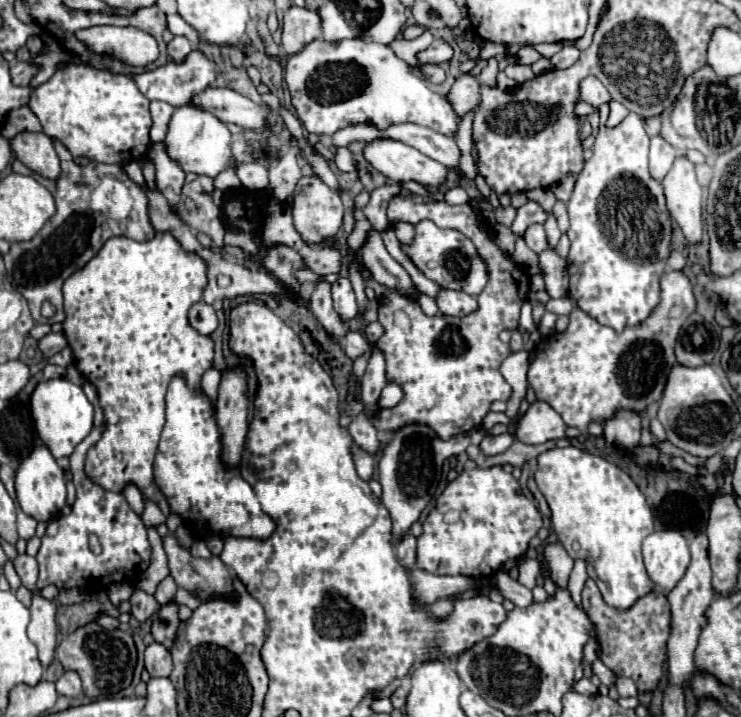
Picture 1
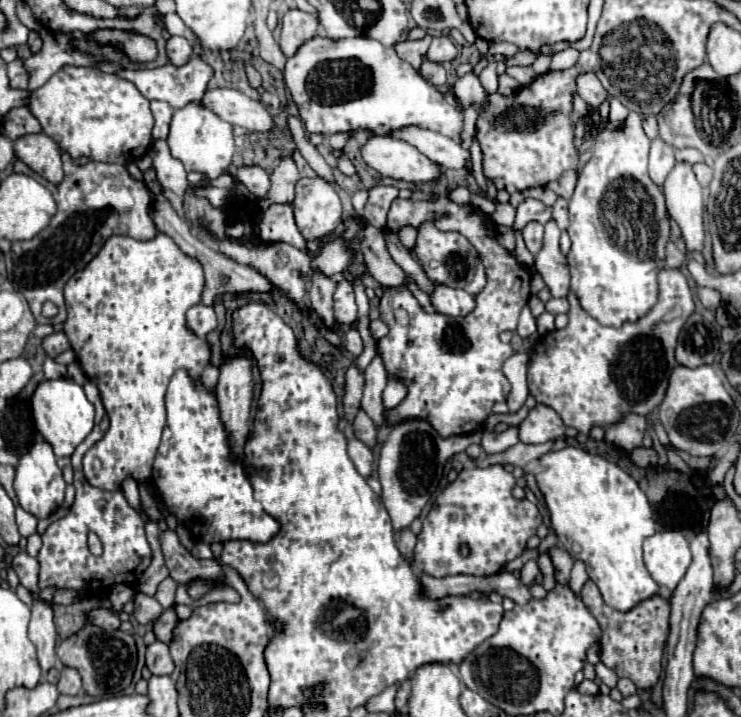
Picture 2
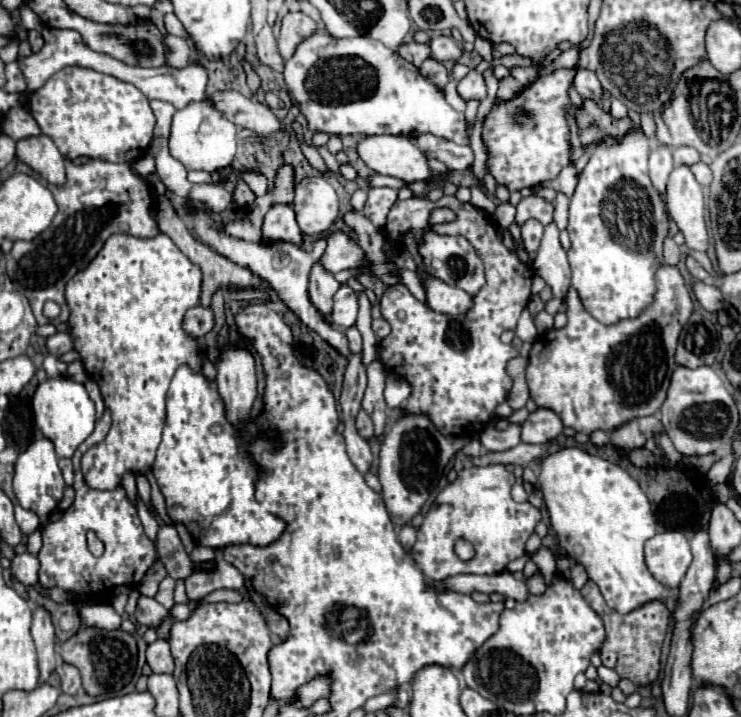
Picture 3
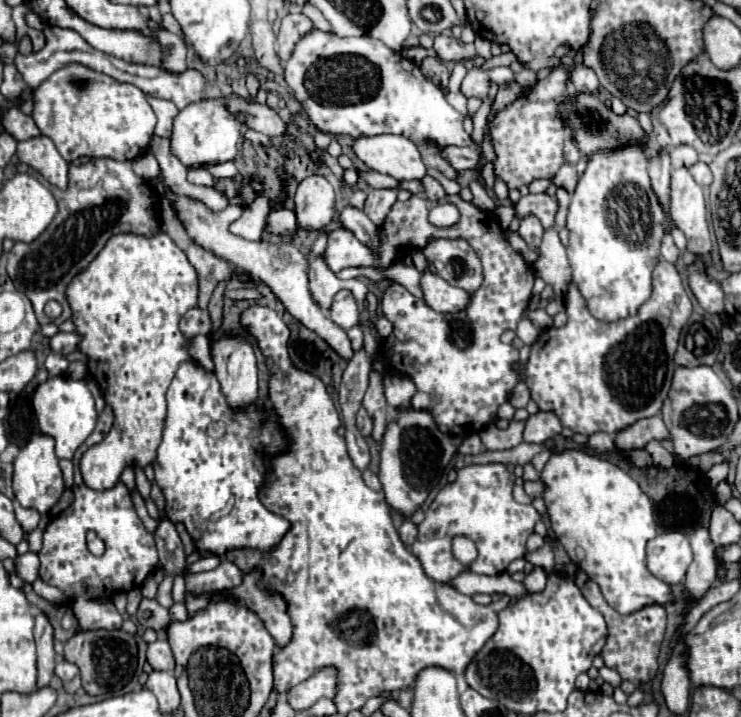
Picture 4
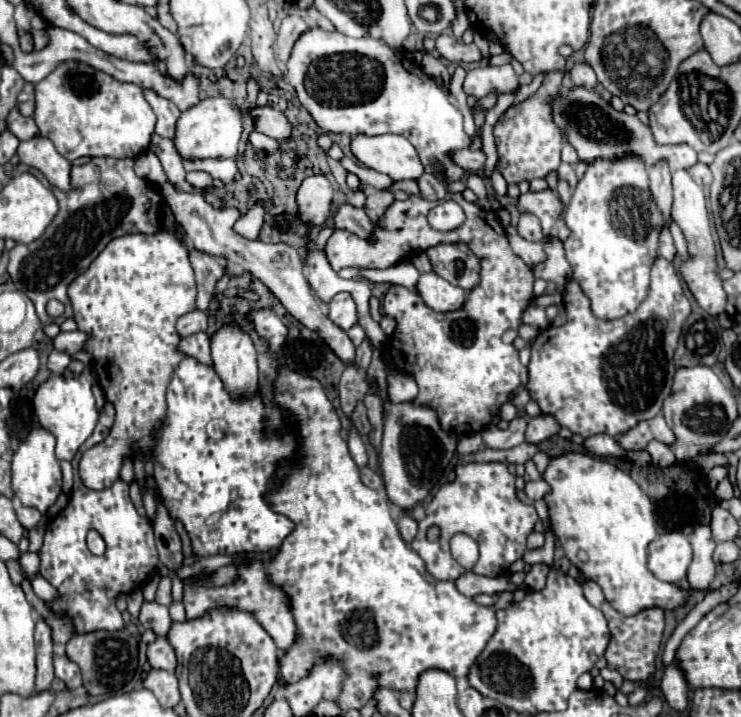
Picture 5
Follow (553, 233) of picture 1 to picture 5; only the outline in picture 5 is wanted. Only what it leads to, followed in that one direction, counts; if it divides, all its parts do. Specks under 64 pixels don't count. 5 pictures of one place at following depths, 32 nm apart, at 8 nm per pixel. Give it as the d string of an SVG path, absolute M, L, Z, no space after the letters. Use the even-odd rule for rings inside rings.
M548 234L546 242L542 242L542 246L544 246L546 260L532 268L534 276L542 278L546 282L556 282L556 290L564 292L566 282L572 278L570 264L564 256L564 246L562 246L562 242L558 240L556 234Z

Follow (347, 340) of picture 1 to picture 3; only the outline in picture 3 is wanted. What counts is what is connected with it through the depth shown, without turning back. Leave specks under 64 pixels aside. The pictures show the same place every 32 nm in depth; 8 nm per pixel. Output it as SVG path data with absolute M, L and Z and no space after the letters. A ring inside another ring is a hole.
M356 326L346 330L346 338L348 338L350 352L352 352L352 354L360 354L360 352L362 352L362 336L360 336L360 332L358 332Z

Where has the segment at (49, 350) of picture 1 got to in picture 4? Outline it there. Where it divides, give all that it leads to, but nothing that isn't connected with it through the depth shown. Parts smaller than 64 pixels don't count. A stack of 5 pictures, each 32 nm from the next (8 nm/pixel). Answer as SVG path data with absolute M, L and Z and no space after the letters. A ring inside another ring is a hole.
M58 332L56 336L50 338L50 350L56 354L70 354L78 350L80 336L76 332Z

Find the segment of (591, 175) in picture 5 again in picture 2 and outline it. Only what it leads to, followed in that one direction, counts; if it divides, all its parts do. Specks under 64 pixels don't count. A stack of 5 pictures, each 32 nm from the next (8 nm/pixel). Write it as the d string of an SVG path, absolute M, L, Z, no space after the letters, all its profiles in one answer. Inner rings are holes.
M630 112L628 118L624 120L624 126L618 132L600 132L594 140L594 148L592 148L592 158L586 162L586 166L578 172L578 184L576 190L570 198L568 204L568 212L570 212L570 226L568 226L568 236L572 240L572 248L568 252L568 266L570 266L570 288L576 294L580 306L592 316L596 318L600 324L604 326L614 326L620 328L624 322L634 322L640 320L642 316L646 316L646 312L658 302L658 272L666 266L664 258L666 258L666 244L670 240L670 214L666 212L666 204L664 204L664 194L662 188L658 188L658 184L654 184L648 176L648 150L650 150L650 138L644 134L642 128L642 116L636 112Z

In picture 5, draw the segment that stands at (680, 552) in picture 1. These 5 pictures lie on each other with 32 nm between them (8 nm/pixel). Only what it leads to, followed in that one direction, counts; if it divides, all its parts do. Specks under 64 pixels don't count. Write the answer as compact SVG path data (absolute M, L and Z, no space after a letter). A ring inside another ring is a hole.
M682 532L660 534L648 546L648 568L664 582L680 582L692 560L692 548Z

